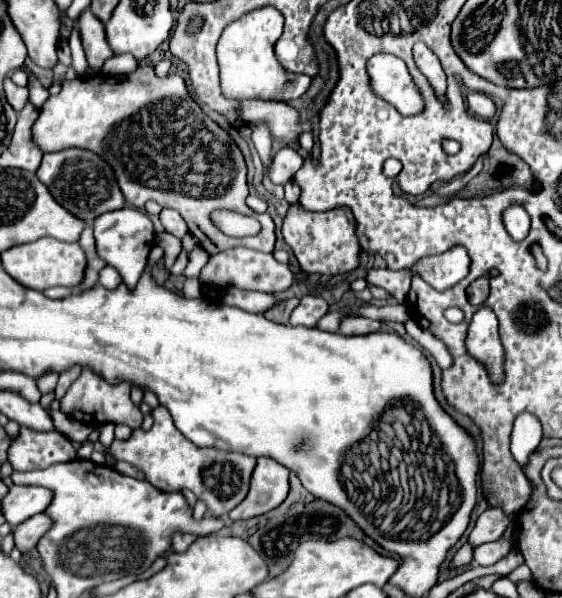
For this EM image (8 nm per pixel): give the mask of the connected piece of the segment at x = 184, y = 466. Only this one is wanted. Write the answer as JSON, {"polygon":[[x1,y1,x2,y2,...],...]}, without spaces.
{"polygon":[[157,406,153,410,153,420,155,422,149,432,137,428,133,430,129,440,113,440,109,452,115,456,115,460,125,460,141,470,145,474,145,480,161,492,179,492,183,488,191,490,201,502,205,502,207,510,215,518,233,510,247,496,251,472,255,468,253,456,195,446,183,434,179,434,165,406]]}

